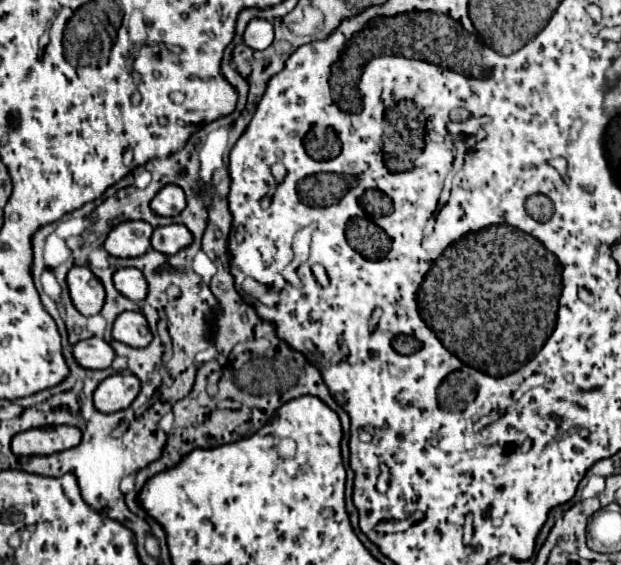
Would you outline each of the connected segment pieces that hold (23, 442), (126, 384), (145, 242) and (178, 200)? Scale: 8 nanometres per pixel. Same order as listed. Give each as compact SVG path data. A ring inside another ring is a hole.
M56 425L56 427L38 427L18 433L12 439L12 451L22 457L32 455L52 455L64 449L72 449L82 441L82 431L72 425Z
M132 373L112 375L94 391L94 407L102 413L116 413L126 409L140 393L140 379Z
M128 221L114 227L106 239L106 251L114 257L140 257L150 249L152 225L146 221Z
M166 185L150 203L150 207L164 217L176 217L186 207L186 195L178 185Z

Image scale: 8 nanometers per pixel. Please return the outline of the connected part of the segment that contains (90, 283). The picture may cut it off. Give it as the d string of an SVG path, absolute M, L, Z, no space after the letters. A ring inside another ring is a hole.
M72 267L66 279L76 309L86 317L100 313L106 299L102 281L88 267Z

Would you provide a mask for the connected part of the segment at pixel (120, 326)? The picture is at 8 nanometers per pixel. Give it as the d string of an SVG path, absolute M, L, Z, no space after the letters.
M124 311L118 315L112 327L112 335L116 341L122 341L130 347L146 347L152 341L152 331L148 329L146 317L134 311Z

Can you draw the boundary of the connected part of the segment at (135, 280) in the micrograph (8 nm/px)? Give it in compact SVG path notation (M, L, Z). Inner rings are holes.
M134 267L118 269L114 273L114 285L116 285L116 289L124 297L128 297L132 301L142 301L148 295L148 283L146 283L146 279L144 279L142 271L134 269Z

